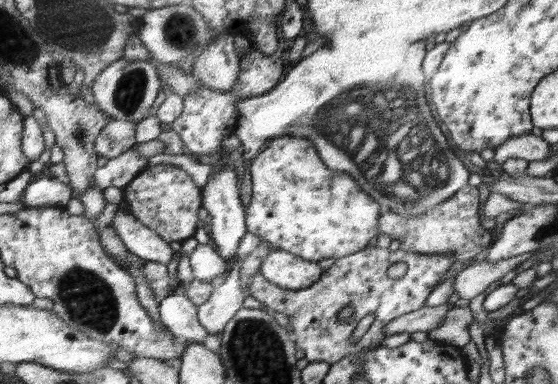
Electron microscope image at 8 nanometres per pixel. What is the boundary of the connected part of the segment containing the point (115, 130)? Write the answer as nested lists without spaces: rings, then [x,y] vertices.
[[[113,119],[96,139],[96,152],[99,157],[114,159],[134,147],[137,144],[137,125],[134,121]]]

